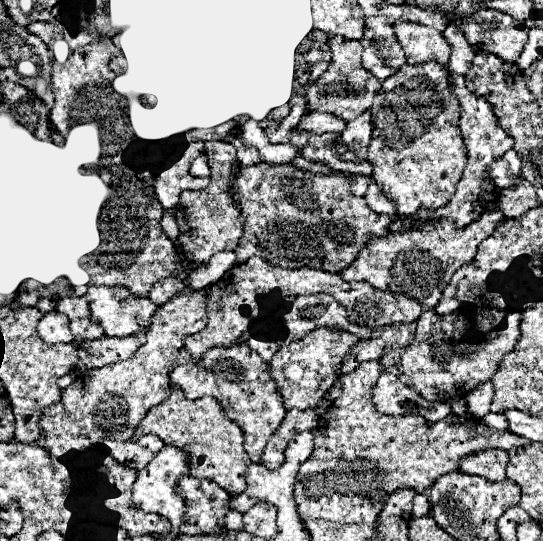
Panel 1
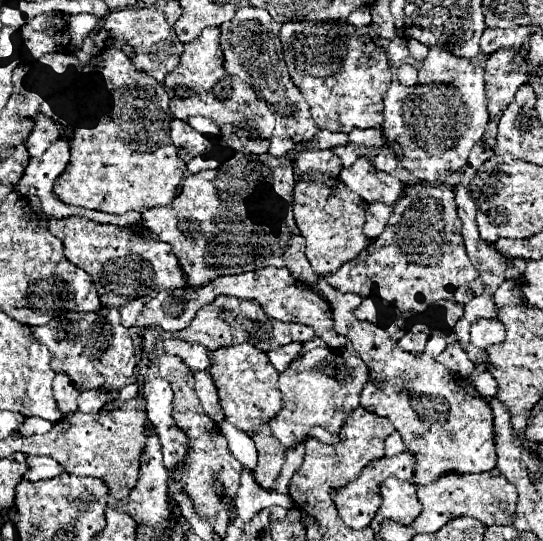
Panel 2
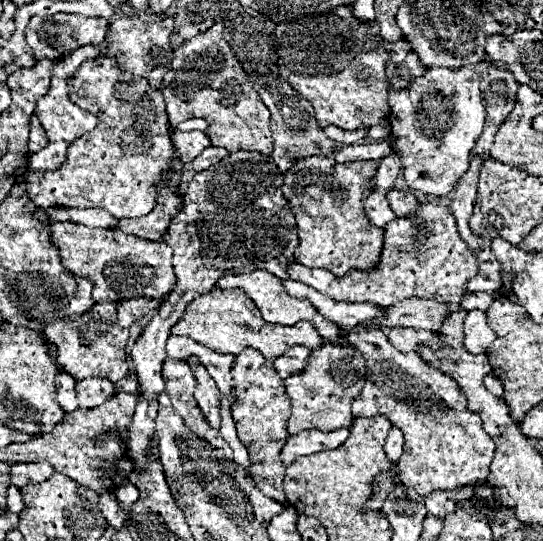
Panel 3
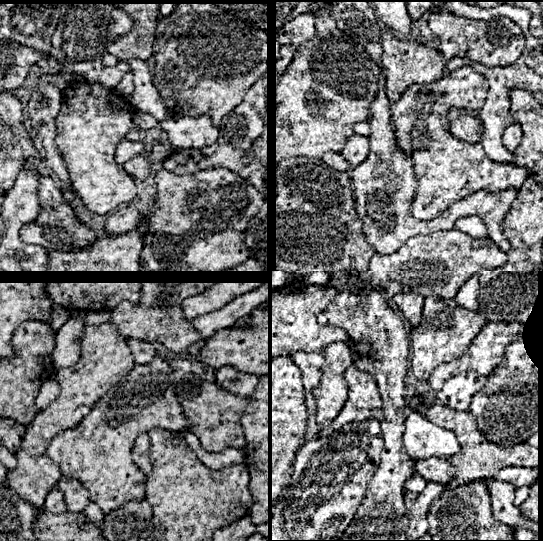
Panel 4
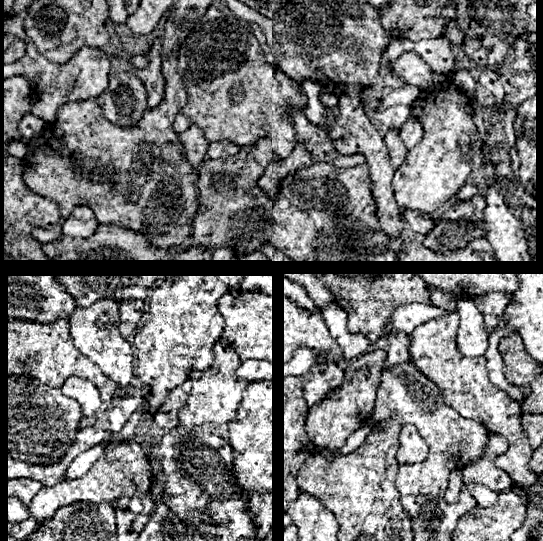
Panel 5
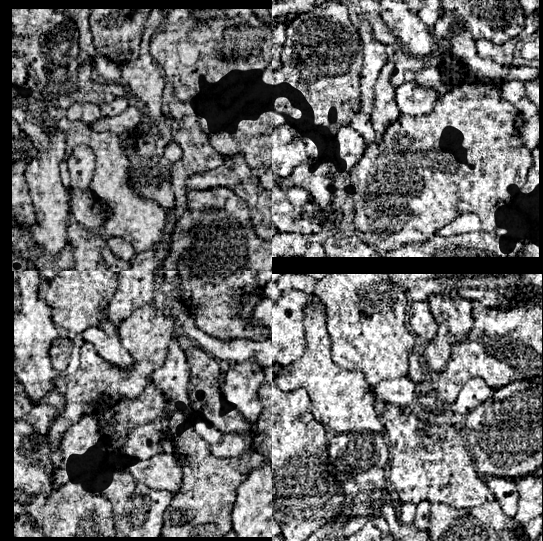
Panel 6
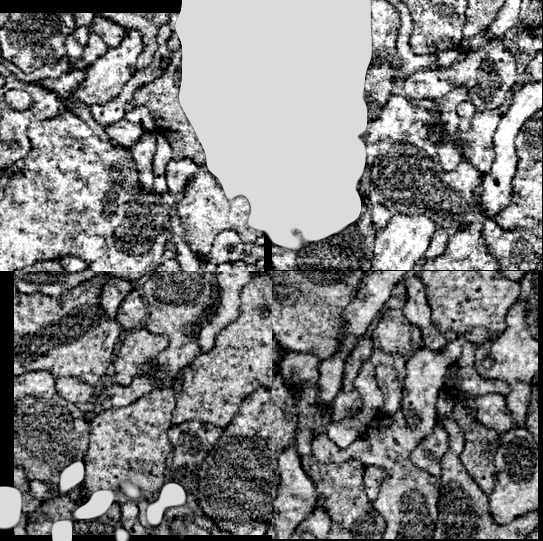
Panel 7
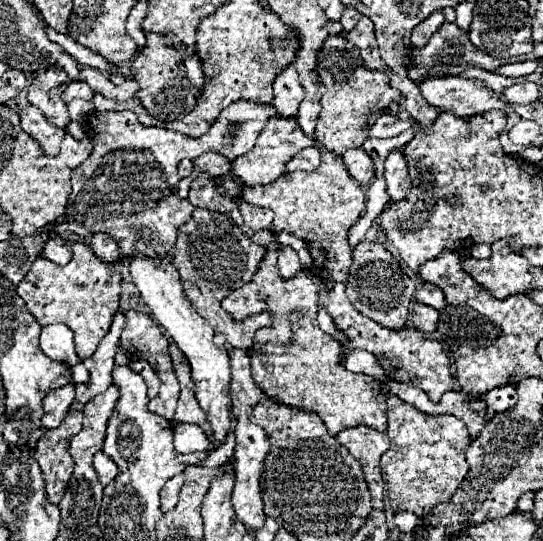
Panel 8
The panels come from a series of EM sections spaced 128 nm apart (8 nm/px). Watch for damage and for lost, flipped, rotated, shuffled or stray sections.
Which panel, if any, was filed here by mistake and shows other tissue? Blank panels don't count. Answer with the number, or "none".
none

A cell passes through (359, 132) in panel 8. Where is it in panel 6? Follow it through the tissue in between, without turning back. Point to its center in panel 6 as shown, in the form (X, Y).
(319, 88)

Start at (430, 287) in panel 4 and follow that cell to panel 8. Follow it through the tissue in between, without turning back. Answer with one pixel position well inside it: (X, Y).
(507, 273)

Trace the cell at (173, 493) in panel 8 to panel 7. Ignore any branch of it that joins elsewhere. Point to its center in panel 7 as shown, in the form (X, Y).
(373, 476)

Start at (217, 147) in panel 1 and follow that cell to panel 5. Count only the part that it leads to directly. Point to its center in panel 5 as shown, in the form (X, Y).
(323, 218)

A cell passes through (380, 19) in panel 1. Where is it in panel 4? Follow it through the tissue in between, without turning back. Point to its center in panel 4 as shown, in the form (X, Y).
(407, 63)

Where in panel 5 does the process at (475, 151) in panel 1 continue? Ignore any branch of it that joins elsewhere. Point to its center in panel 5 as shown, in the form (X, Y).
(30, 126)

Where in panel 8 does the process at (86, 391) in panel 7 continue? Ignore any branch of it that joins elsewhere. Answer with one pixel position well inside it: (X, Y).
(504, 398)

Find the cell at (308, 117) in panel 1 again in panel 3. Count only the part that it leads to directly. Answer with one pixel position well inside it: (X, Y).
(198, 124)

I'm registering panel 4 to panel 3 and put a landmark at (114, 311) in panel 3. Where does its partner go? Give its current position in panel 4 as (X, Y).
(422, 309)

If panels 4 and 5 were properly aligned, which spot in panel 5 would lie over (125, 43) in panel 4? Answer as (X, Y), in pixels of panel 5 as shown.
(404, 29)

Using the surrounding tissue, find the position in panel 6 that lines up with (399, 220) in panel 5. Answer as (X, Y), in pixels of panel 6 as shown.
(147, 238)

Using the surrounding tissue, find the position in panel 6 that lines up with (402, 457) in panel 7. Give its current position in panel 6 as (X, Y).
(149, 455)

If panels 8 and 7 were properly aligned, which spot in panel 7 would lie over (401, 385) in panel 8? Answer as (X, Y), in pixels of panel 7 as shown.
(154, 378)

